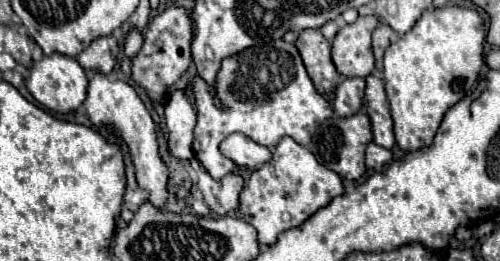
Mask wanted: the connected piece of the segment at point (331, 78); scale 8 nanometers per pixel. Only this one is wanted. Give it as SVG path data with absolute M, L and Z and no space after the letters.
M304 29L296 41L306 71L320 95L330 95L342 75L338 75L330 59L330 41L318 29Z

